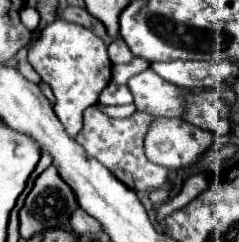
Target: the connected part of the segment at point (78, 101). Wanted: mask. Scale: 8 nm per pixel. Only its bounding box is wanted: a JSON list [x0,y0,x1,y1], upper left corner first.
[27,18,111,137]

